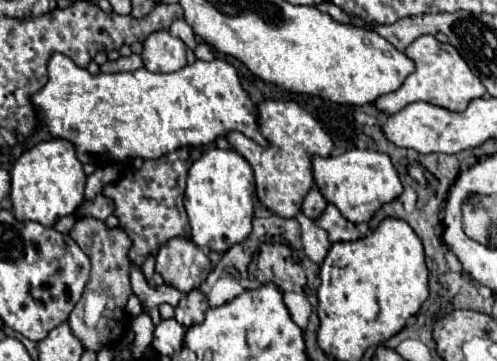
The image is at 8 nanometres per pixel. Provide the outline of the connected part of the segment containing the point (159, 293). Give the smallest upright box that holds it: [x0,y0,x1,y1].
[132,266,182,324]

